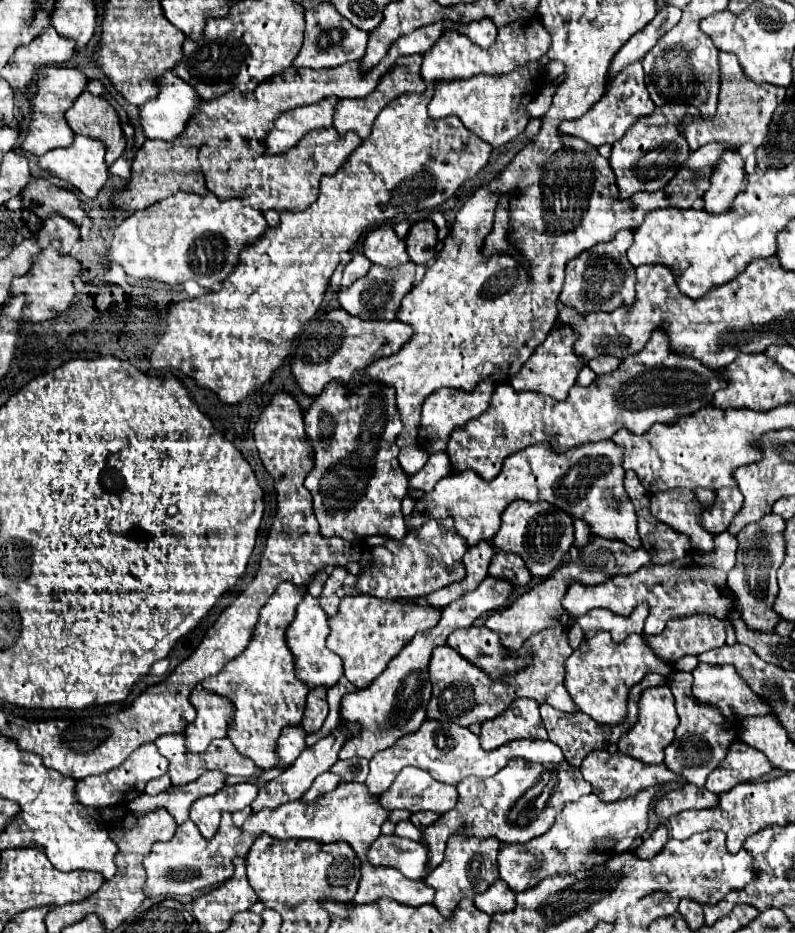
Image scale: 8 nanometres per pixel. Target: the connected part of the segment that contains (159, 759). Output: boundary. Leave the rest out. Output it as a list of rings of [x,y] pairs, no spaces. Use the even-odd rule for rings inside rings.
[[[146,743],[146,745],[140,745],[118,769],[112,769],[108,773],[86,777],[86,779],[78,781],[76,795],[78,795],[78,801],[84,803],[86,807],[106,807],[106,805],[130,803],[132,799],[136,799],[136,793],[142,795],[142,791],[150,779],[164,775],[166,769],[168,769],[168,759],[158,753],[154,743]],[[84,781],[90,781],[90,783],[84,783]]]

